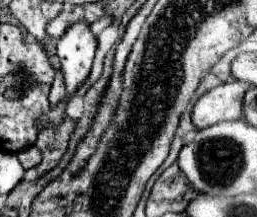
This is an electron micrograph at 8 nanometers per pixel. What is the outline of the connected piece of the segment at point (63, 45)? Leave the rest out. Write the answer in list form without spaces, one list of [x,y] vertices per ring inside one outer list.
[[[83,20],[69,24],[65,34],[59,38],[57,56],[61,60],[61,72],[65,74],[67,94],[73,94],[77,90],[77,84],[89,76],[95,48],[97,40],[89,30],[89,24]]]

